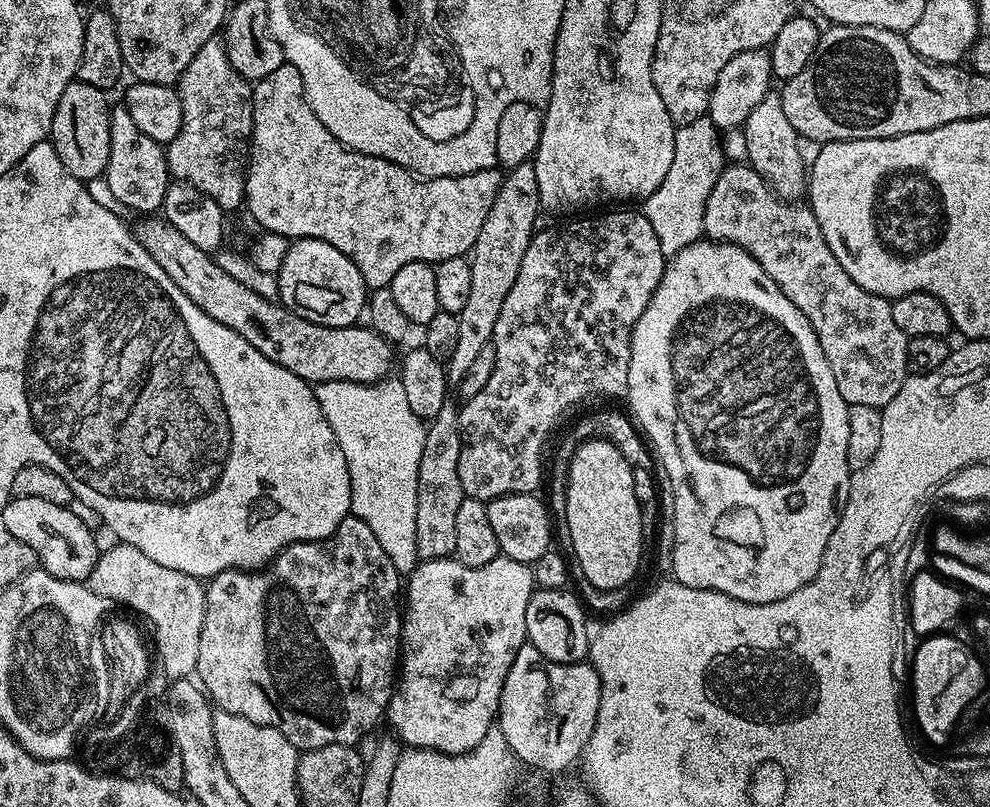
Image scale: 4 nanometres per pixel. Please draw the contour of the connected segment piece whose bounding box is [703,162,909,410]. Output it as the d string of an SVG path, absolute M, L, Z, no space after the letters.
M747 162L729 163L721 171L721 176L714 184L705 204L703 235L709 240L726 244L737 244L745 248L754 259L774 278L774 282L806 314L810 326L814 326L814 334L818 334L818 342L822 346L822 354L826 354L826 362L830 362L830 370L834 374L834 382L838 382L838 394L851 406L874 406L883 410L888 403L902 390L904 381L908 379L906 366L906 346L909 337L894 322L892 300L886 296L870 294L838 266L838 258L826 246L826 238L814 218L811 207L804 202L789 202L780 199L767 182L752 169Z

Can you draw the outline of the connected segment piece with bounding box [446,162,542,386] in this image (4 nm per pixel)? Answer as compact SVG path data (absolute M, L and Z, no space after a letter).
M535 163L507 169L498 198L494 198L494 206L490 206L490 214L486 214L486 223L478 233L478 242L474 242L468 260L471 266L469 299L457 313L457 347L446 362L446 375L451 385L459 385L479 352L491 345L494 322L498 322L502 302L506 302L506 294L510 294L510 286L514 286L514 278L518 278L518 270L522 270L522 258L526 258L526 250L537 231L539 216L542 216L542 209Z

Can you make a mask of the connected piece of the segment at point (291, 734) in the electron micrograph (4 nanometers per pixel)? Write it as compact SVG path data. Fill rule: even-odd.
M345 516L323 540L312 540L312 560L300 560L298 544L292 544L263 570L219 572L206 584L206 618L195 670L199 683L205 693L216 692L213 703L219 709L239 716L248 712L250 722L277 728L299 750L322 748L331 743L352 745L352 736L364 724L377 727L379 716L381 719L385 715L388 701L394 695L394 661L402 648L402 608L396 605L396 595L402 592L402 573L394 570L394 562L386 558L386 550L382 550L370 526L362 518ZM230 598L234 602L250 602L250 616L244 620L242 632L238 628L238 634L232 634L234 638L222 632L222 614L228 610ZM266 616L272 616L272 628L266 628ZM296 624L304 632L300 640L312 640L312 648L316 648L316 668L312 668L312 660L304 652L296 652L296 648L308 648L308 644L296 644Z

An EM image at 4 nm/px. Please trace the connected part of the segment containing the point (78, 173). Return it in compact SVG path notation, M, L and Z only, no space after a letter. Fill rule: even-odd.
M88 85L88 100L59 99L58 110L55 111L50 142L58 151L63 165L70 170L72 177L81 182L98 180L108 168L110 154L110 112L106 92L98 86ZM94 94L94 100L90 100Z

